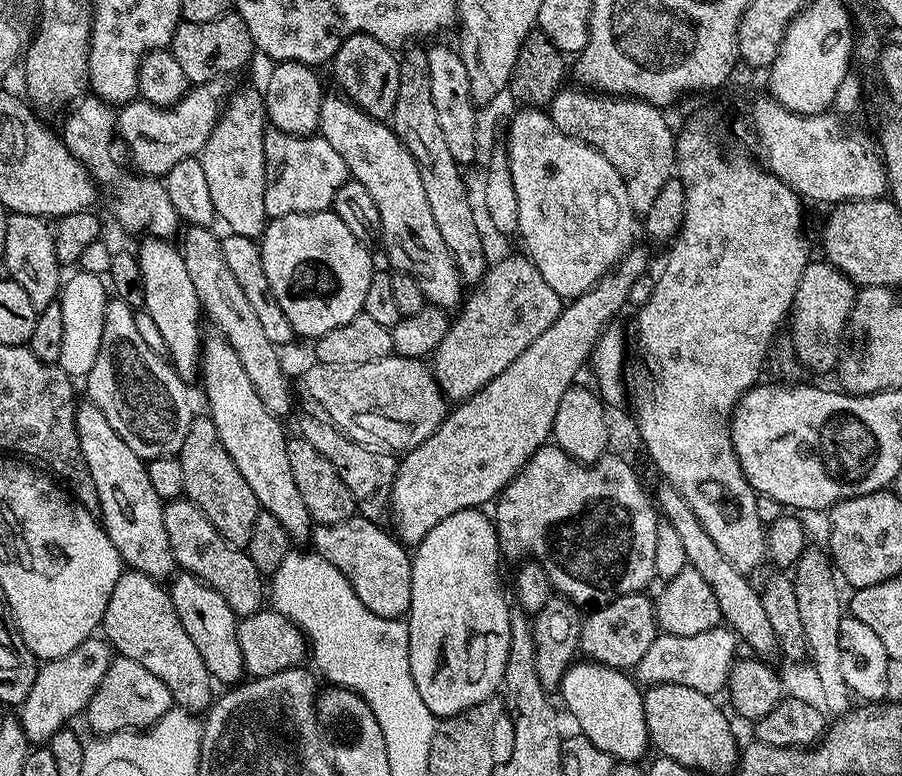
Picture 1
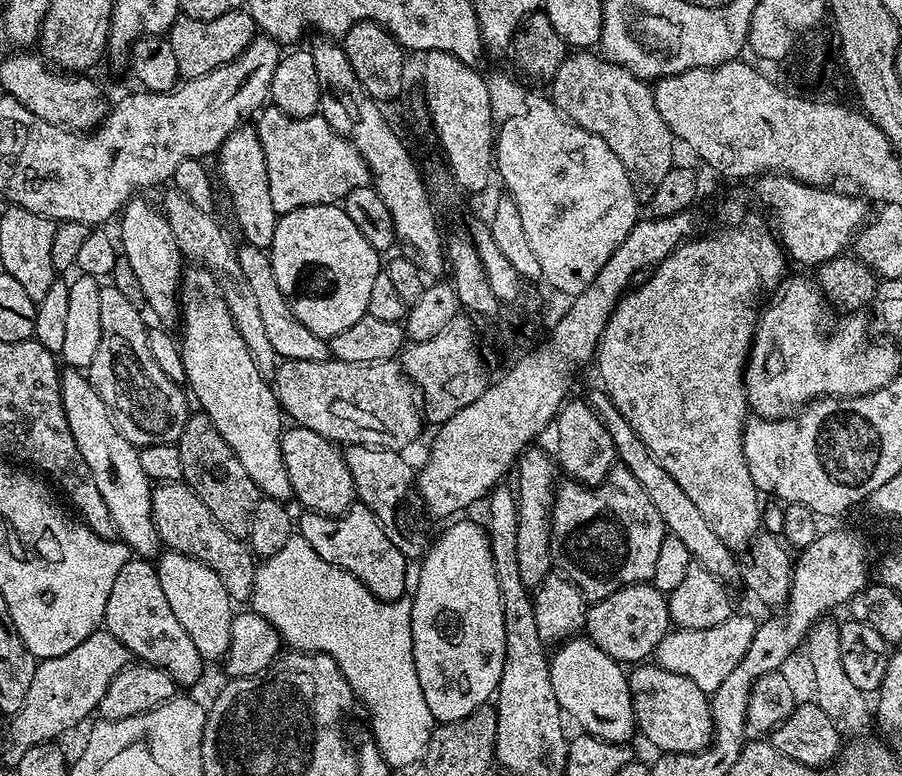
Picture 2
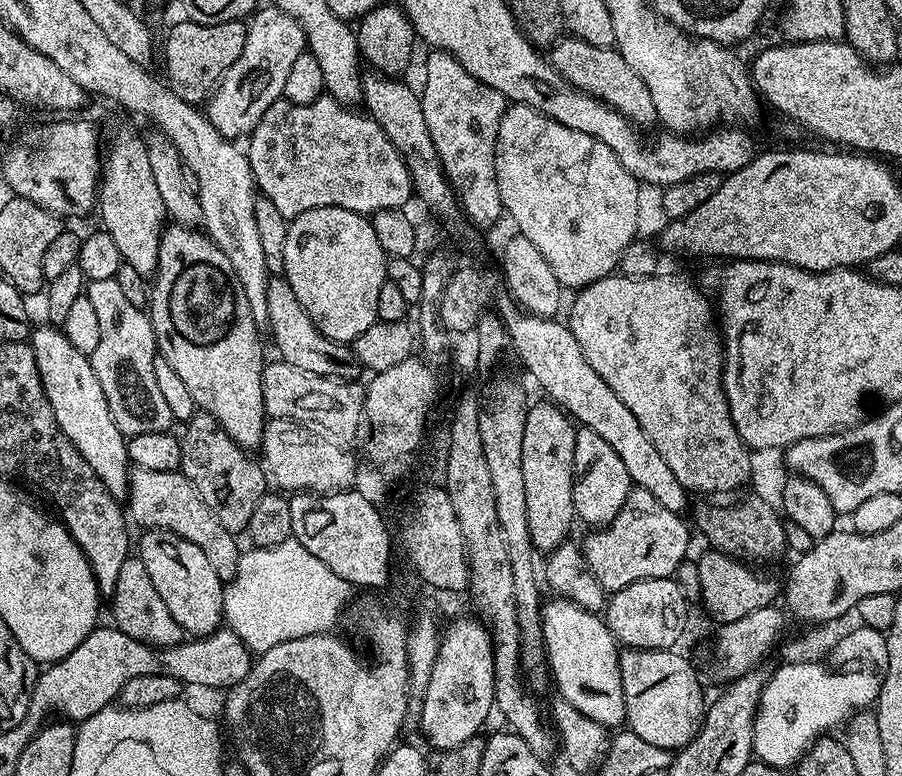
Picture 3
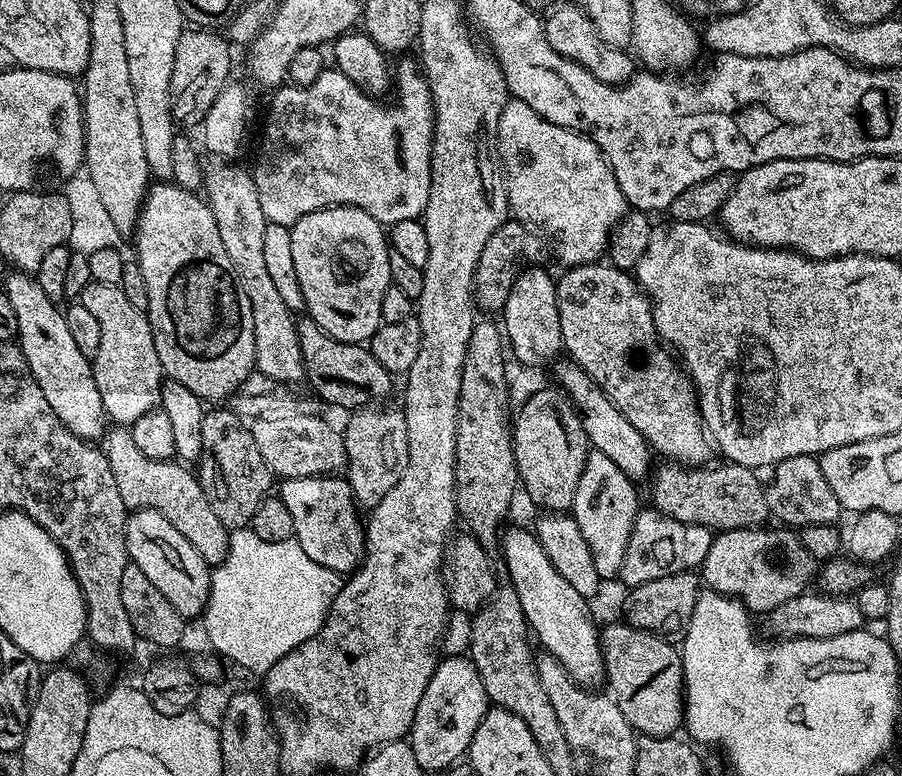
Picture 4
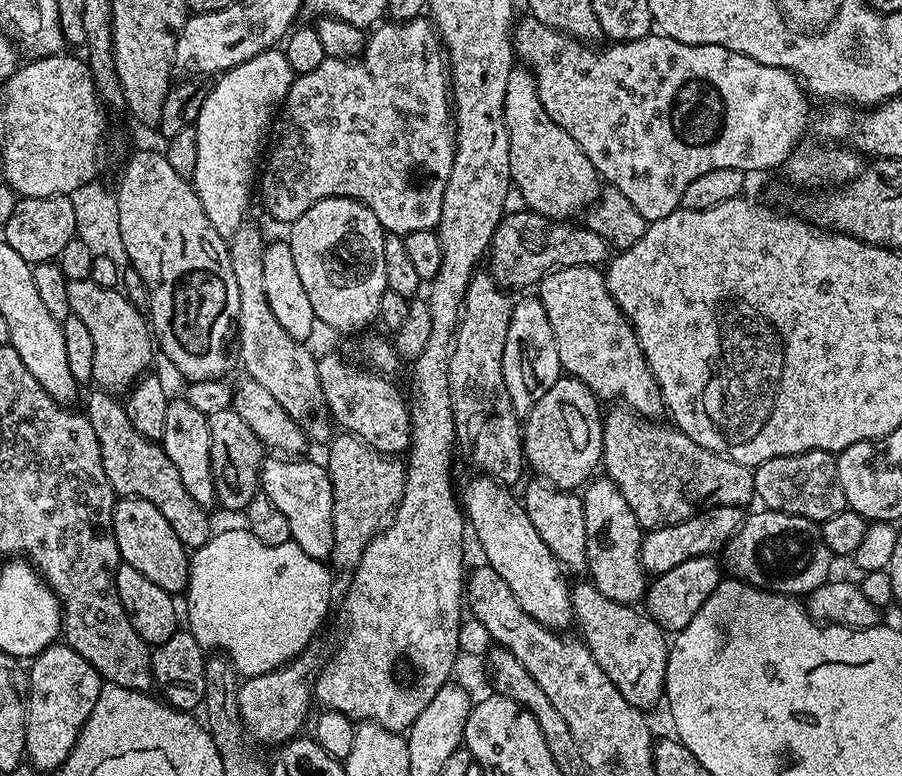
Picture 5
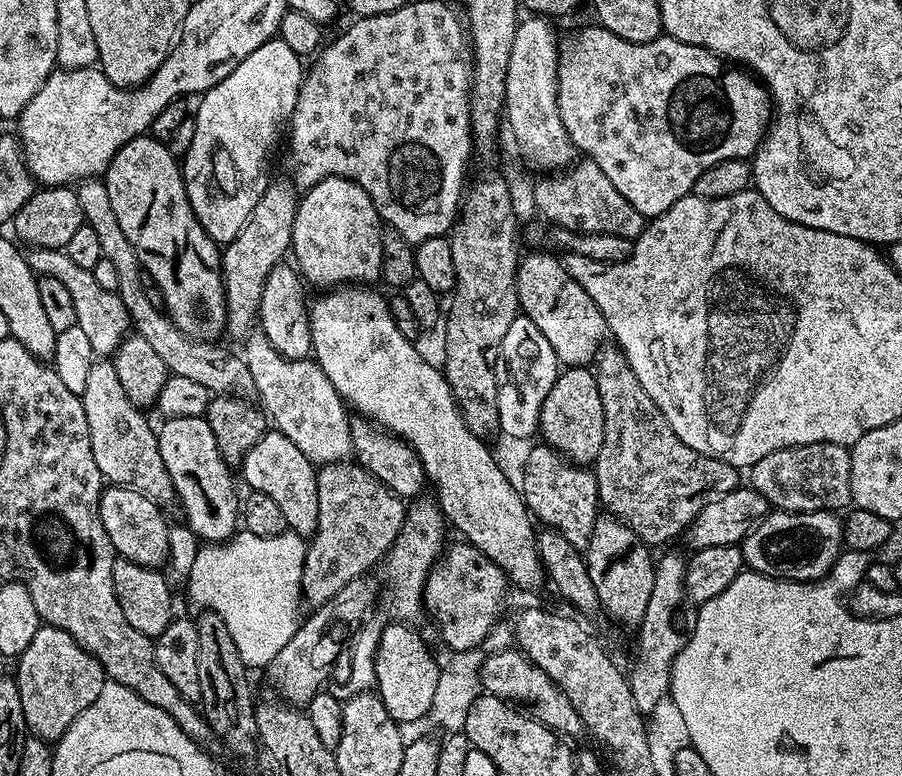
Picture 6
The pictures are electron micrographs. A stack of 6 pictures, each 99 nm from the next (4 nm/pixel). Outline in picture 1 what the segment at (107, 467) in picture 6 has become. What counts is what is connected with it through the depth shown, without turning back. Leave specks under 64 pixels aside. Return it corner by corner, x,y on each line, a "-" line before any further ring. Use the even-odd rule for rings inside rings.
187,498
172,502
165,507
164,521
170,538
170,550
176,560
176,568
196,577
206,588
211,588
220,599
230,606
238,618
247,618
261,611
264,600
262,574
250,562
247,551
227,544
206,517
201,516
196,505

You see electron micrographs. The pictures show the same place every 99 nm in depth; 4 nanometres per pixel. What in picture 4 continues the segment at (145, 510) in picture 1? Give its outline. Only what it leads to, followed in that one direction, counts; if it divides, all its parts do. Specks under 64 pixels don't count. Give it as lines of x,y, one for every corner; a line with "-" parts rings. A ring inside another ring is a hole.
15,270
9,273
2,284
2,290
8,295
10,310
14,310
14,314
18,316
18,343
26,358
26,366
30,366
30,374
34,374
34,382
38,382
46,402
50,402
50,410
58,414
66,430
70,430
83,440
99,441
106,431
106,417
102,406
102,394
98,394
98,386
92,377
90,357
82,354
82,350
78,350
74,337
70,335
70,326
66,326
64,312
56,309
59,308
57,301
46,298
46,294
42,294
42,286
38,286
35,275

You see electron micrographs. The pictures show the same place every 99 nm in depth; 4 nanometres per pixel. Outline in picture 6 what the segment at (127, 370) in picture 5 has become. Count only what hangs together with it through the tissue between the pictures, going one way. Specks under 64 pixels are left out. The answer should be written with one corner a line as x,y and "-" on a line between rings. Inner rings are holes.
32,248
27,253
28,264
32,267
37,277
49,276
58,278
62,286
66,286
74,301
74,314
76,315
76,327
86,333
90,346
96,351
97,357
108,358
115,353
116,348
123,342
130,332
128,311
117,292
102,290
94,279
92,270
82,270
82,266
74,266
74,261
58,248

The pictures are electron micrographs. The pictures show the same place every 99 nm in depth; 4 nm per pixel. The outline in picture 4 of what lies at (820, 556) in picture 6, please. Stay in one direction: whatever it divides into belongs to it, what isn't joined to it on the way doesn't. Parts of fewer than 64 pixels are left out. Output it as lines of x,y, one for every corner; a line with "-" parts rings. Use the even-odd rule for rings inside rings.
757,526
755,528
735,528
725,532
717,531
710,542
710,550
706,553
702,565
702,580
708,584
713,593
722,596
733,596
740,601
749,612
753,614
770,614
782,602
790,602
790,598
800,596
803,592
809,591
808,584
817,579
818,561
812,556
806,546
802,546
799,531
787,526

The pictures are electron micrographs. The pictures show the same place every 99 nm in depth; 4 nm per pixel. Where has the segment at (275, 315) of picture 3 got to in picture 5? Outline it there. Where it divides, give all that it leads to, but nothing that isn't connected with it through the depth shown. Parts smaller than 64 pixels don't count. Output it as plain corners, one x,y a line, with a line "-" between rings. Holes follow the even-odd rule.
338,353
321,355
317,359
318,380
322,382
322,392
328,403
328,411
335,423
343,431
357,436
375,452
382,452
393,458
407,453
412,446
412,414
409,401
391,384
384,374
371,371
359,372
351,368

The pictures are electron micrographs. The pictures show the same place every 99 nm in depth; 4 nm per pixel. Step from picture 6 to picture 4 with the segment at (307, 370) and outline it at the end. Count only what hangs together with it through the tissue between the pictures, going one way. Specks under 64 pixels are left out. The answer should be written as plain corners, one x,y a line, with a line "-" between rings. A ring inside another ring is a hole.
232,162
216,163
212,169
209,167
205,171
202,192
208,209
214,214
214,222
218,222
218,234
222,237
226,258
230,258
230,266
234,266
236,285
242,294
246,294
246,298
250,298
250,314
254,318
255,371
280,380
283,384
295,385
295,380
305,379
302,350
298,346
293,309
282,302
266,270
262,241
269,223
258,203
254,178
247,167
235,168

